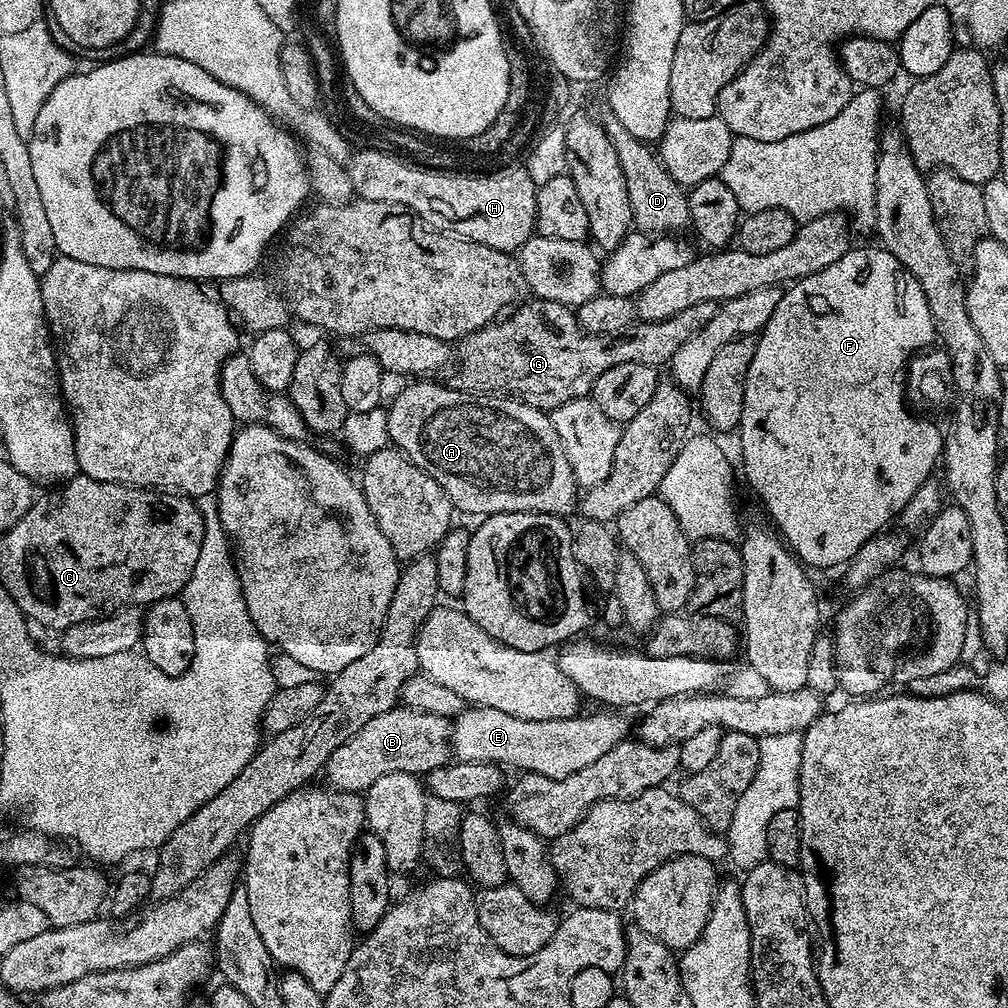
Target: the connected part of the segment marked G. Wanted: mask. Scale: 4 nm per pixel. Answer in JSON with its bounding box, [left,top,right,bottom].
[454,298,718,410]

